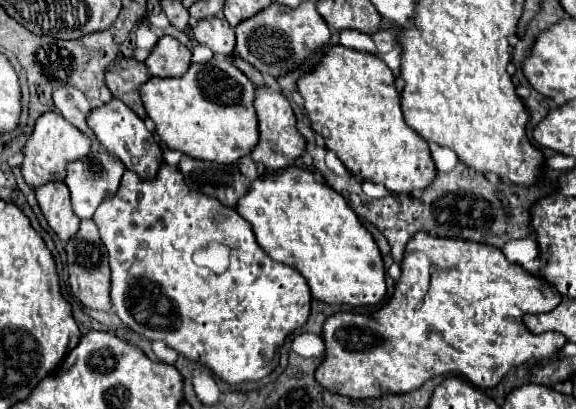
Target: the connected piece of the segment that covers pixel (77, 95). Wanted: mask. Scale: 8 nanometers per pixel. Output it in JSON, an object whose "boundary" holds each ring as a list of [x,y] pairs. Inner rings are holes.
{"boundary":[[[59,88],[57,92],[53,92],[53,104],[61,112],[63,118],[67,118],[73,126],[77,126],[83,134],[87,134],[91,138],[91,142],[97,142],[97,136],[93,134],[93,130],[87,124],[91,106],[83,92],[79,92],[75,88]]]}

